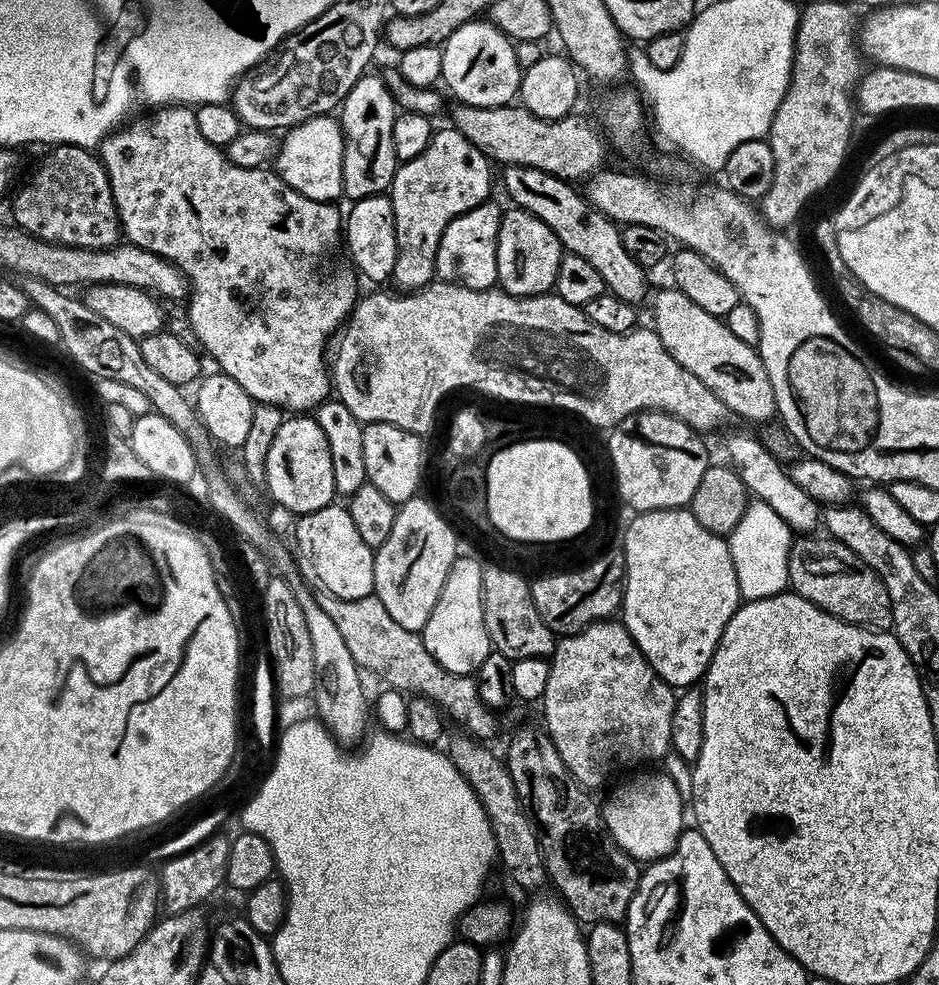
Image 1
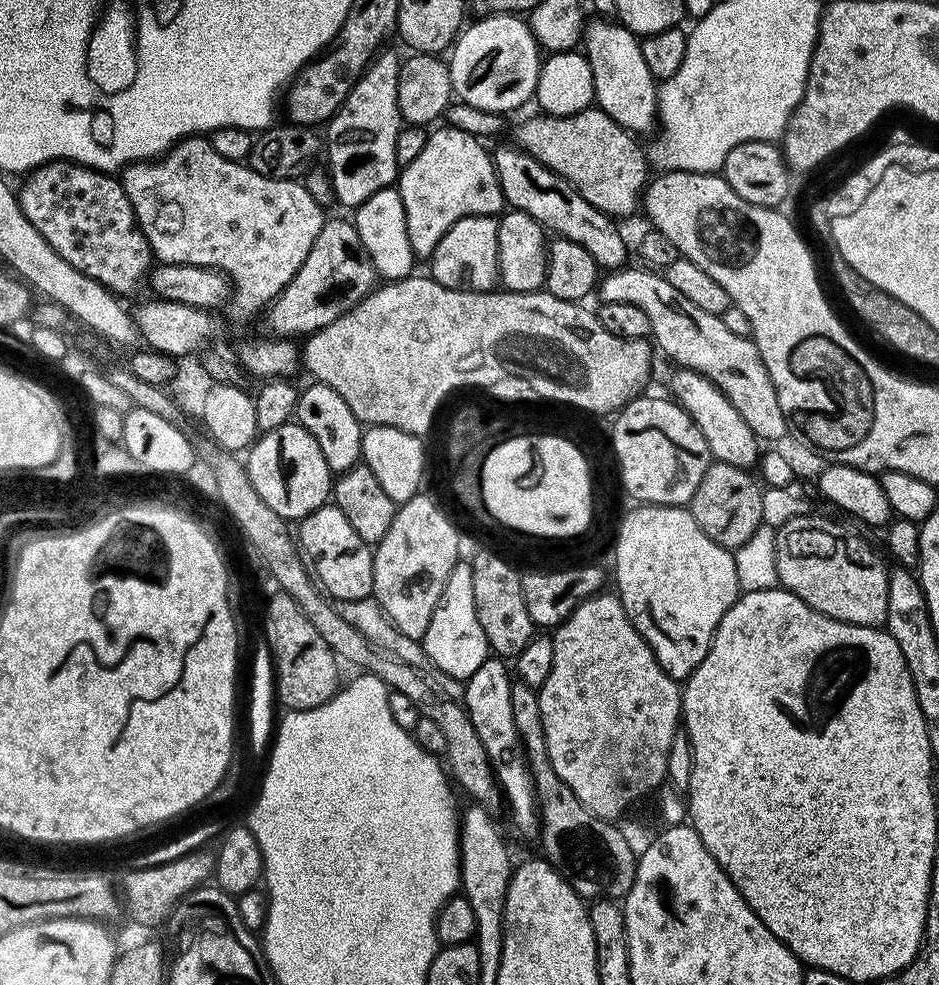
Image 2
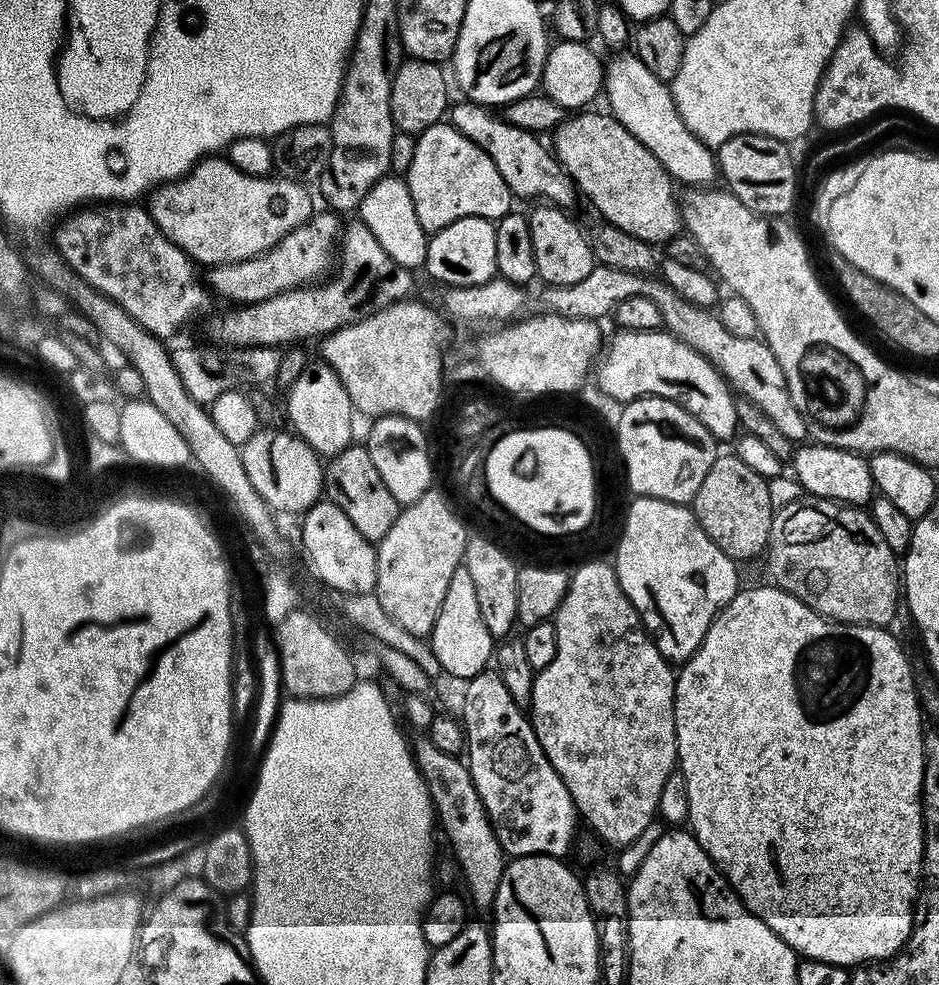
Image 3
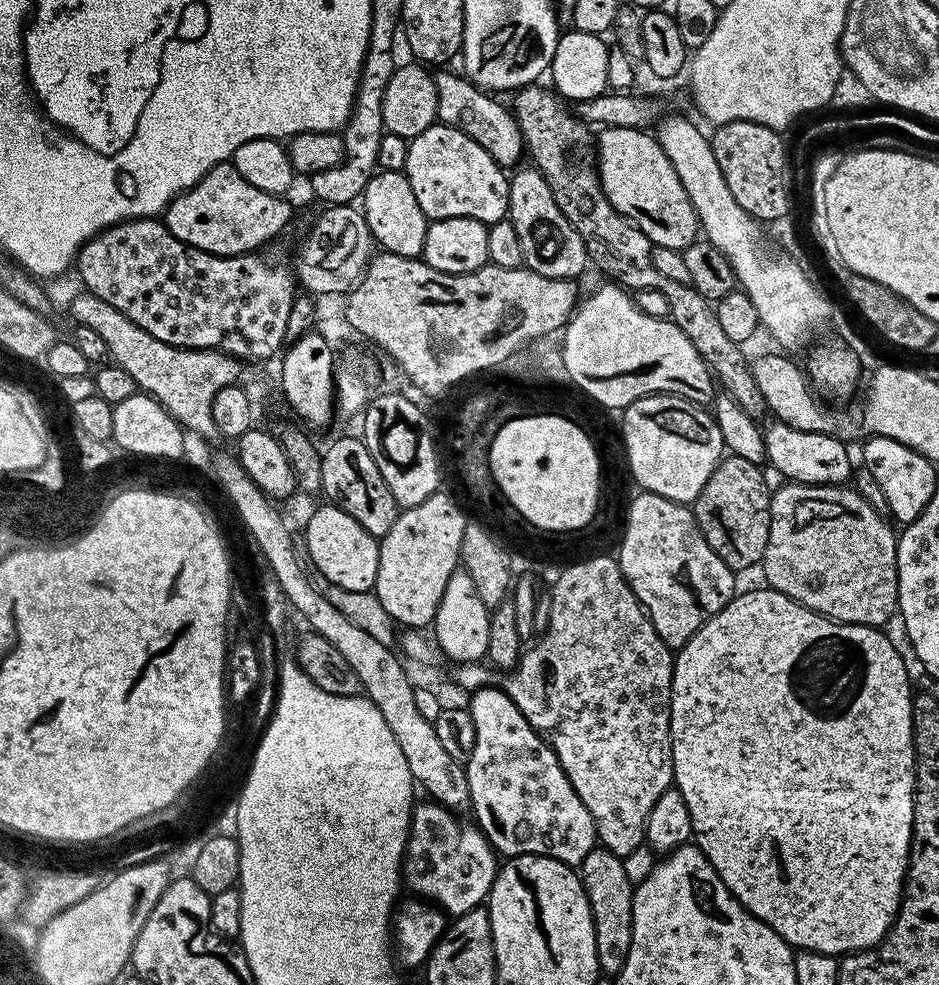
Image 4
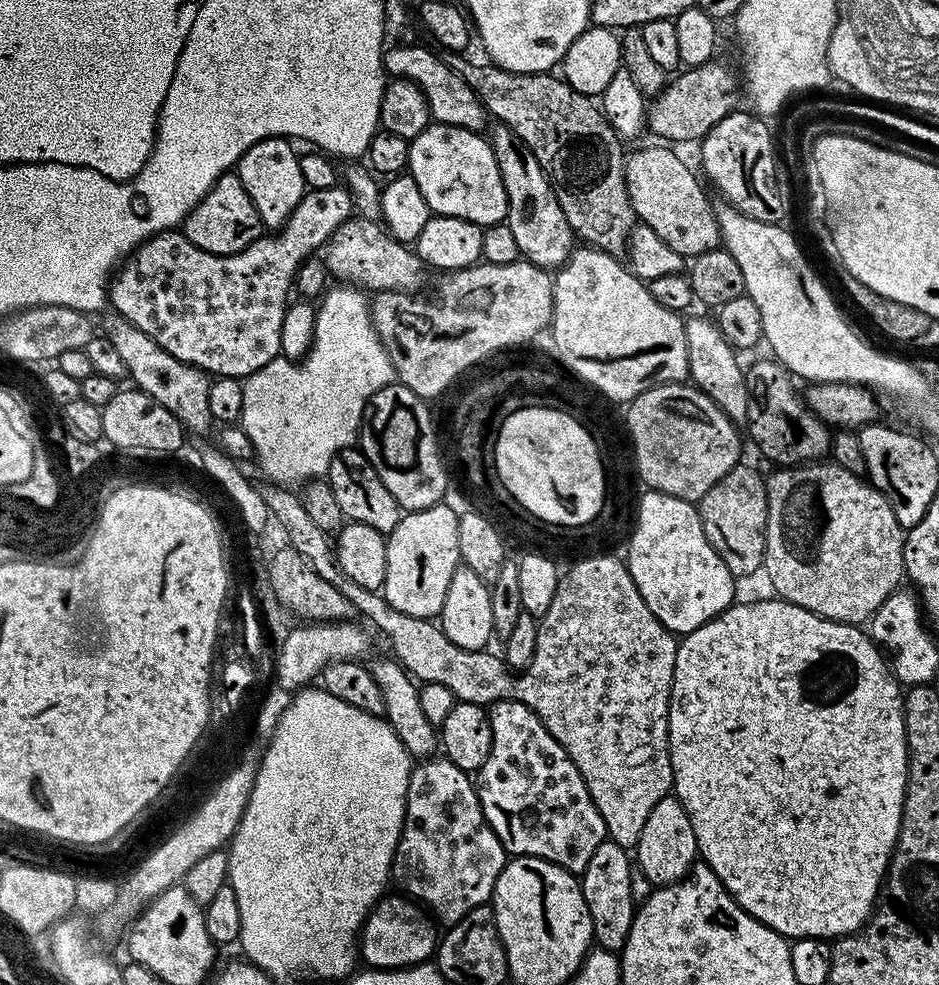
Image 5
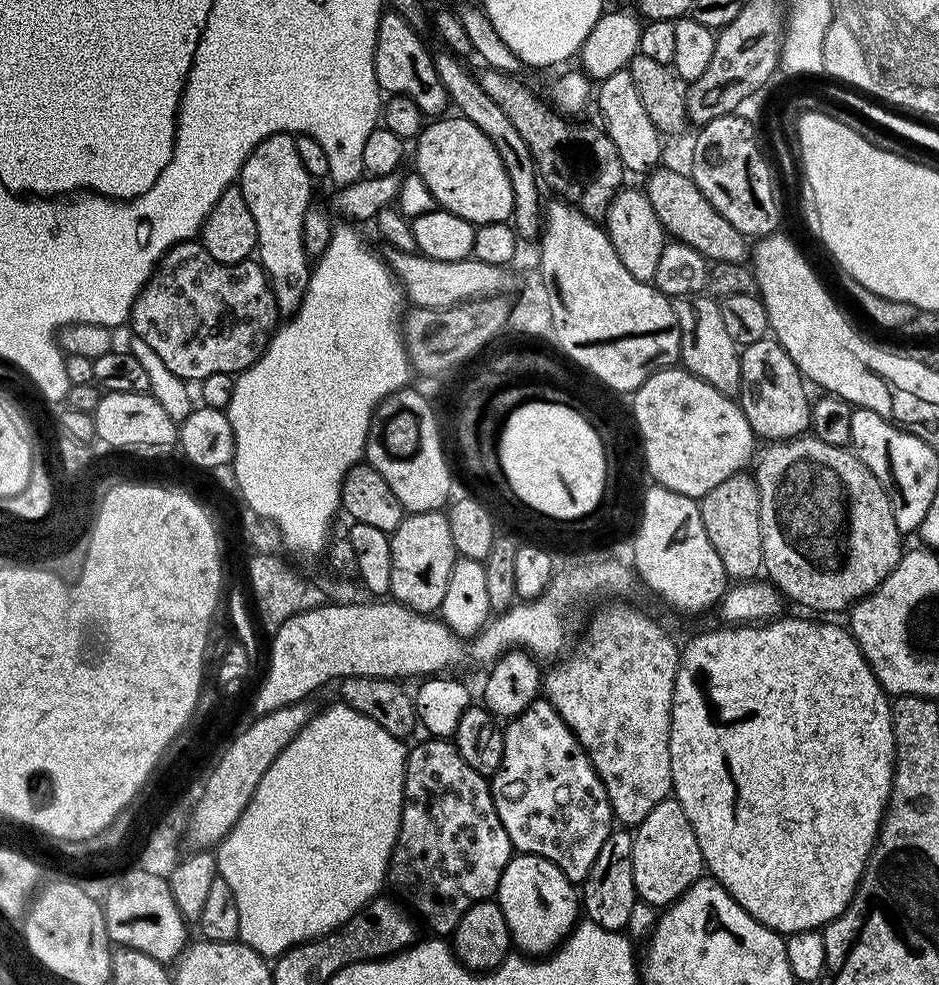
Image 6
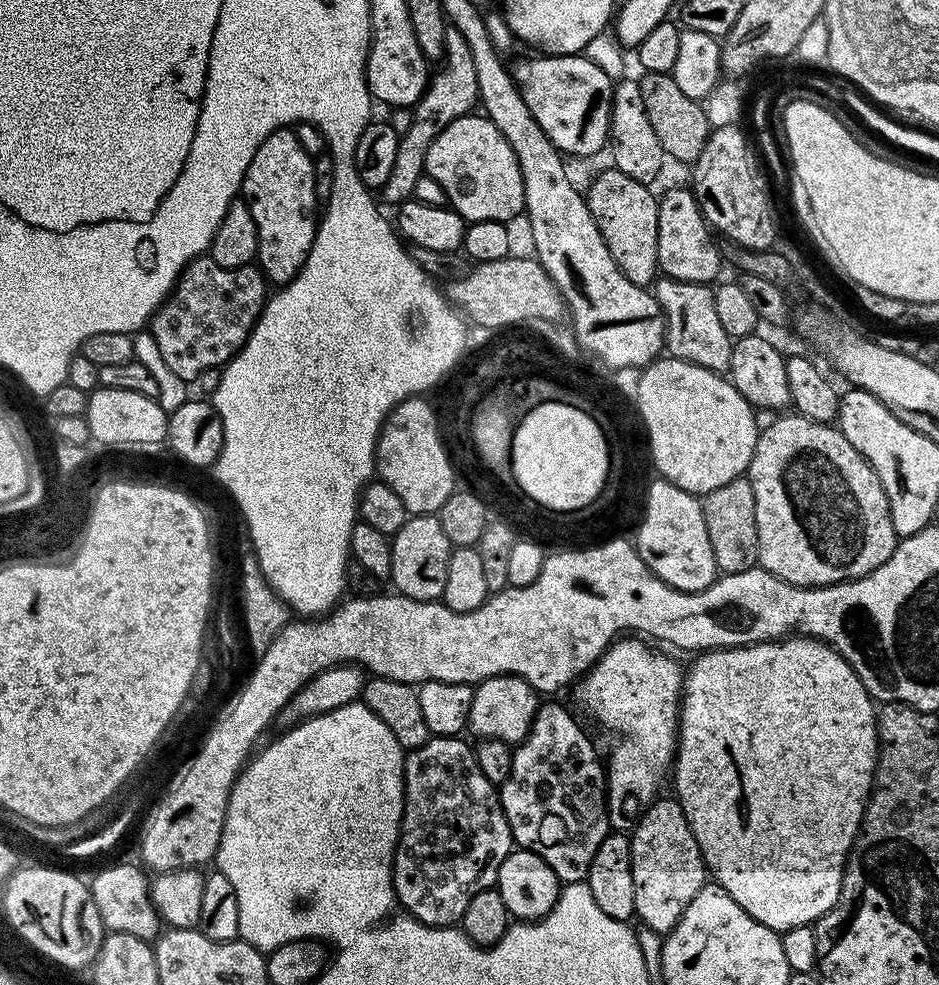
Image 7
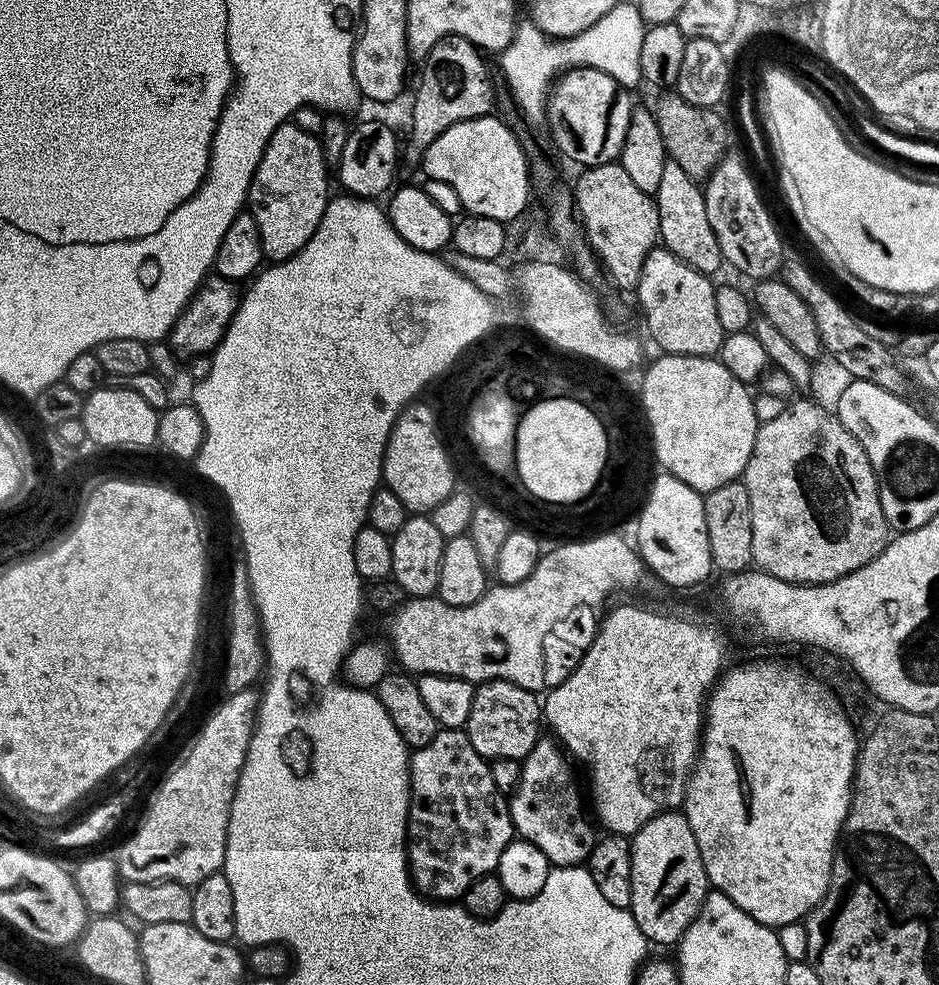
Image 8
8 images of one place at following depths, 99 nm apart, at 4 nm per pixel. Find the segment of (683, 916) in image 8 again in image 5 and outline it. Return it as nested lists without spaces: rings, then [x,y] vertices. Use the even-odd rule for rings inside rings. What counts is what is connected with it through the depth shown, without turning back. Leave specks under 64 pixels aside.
[[[669,794],[661,798],[650,810],[646,818],[646,826],[642,826],[642,834],[634,849],[634,864],[654,886],[663,886],[678,882],[688,874],[692,865],[697,863],[698,849],[694,838],[694,826],[690,826],[690,814],[682,806],[675,795]]]

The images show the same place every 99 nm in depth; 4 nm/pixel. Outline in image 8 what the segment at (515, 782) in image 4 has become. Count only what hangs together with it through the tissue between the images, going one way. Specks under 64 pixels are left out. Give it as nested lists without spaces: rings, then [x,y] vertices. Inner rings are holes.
[[[542,738],[534,750],[526,754],[522,762],[520,785],[510,796],[515,835],[538,846],[538,850],[546,854],[549,865],[557,868],[583,865],[598,839],[598,832],[592,829],[593,821],[590,816],[588,821],[584,813],[586,800],[580,797],[575,770],[573,761],[565,755],[555,739]]]

